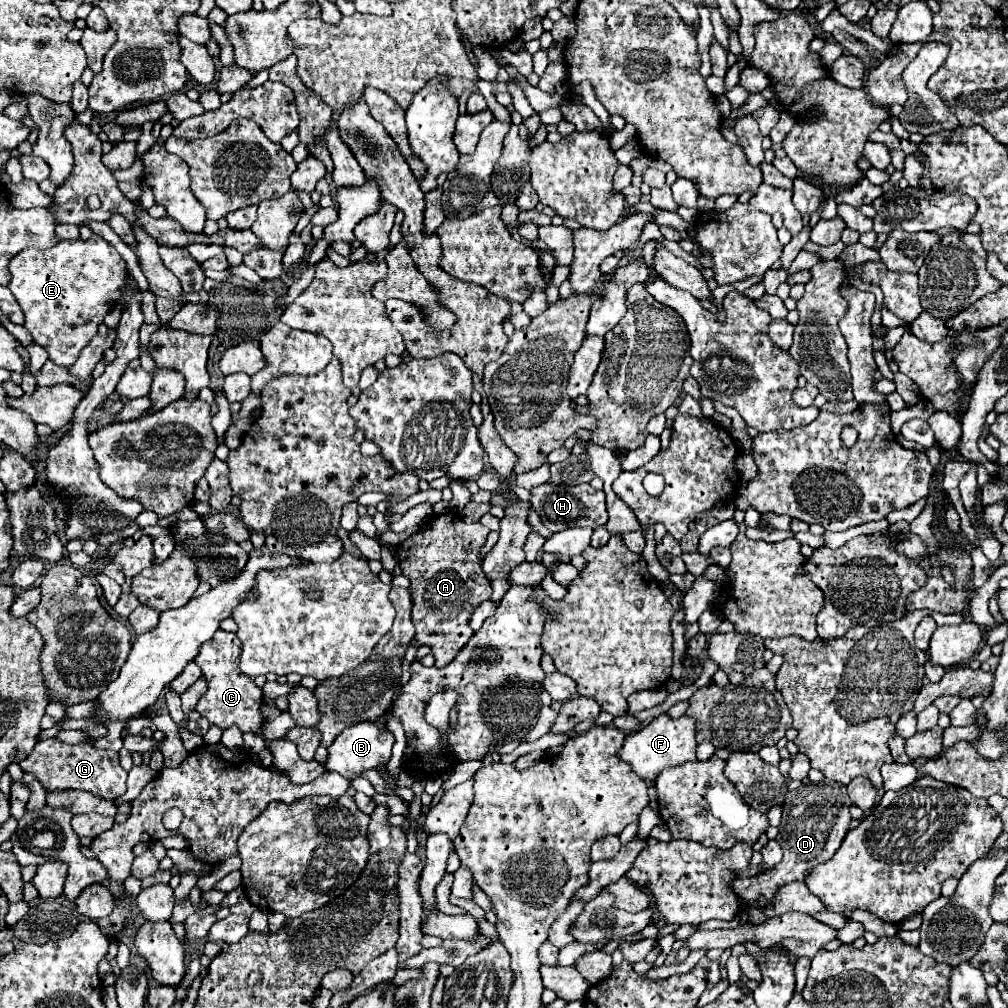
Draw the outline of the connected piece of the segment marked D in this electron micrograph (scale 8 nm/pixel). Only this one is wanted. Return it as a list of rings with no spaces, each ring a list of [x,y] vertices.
[[[827,778],[817,784],[811,780],[803,780],[799,788],[789,790],[783,802],[783,820],[779,824],[779,836],[777,836],[777,842],[783,848],[783,860],[765,874],[751,878],[737,878],[733,890],[739,892],[743,900],[757,902],[761,898],[771,900],[775,892],[787,882],[805,880],[811,868],[827,862],[839,850],[851,822],[849,806],[851,798],[845,786],[841,786],[839,782],[831,782]]]

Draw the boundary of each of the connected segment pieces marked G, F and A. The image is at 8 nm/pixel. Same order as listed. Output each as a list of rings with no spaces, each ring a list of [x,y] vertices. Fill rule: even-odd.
[[[57,738],[37,742],[33,752],[19,764],[23,772],[31,772],[39,778],[45,790],[85,790],[109,800],[119,798],[125,792],[127,772],[119,764],[119,756],[113,750],[97,750],[93,744],[61,744]]]
[[[661,714],[659,718],[655,718],[651,724],[643,726],[641,730],[629,732],[625,738],[625,744],[617,752],[617,756],[623,762],[627,762],[637,776],[641,776],[643,780],[655,782],[663,768],[693,762],[695,760],[695,748],[697,748],[695,720],[689,716],[681,716],[677,720],[671,720],[667,714]]]
[[[457,510],[433,516],[419,532],[397,544],[395,558],[399,560],[403,576],[411,580],[413,596],[413,624],[417,628],[417,642],[427,644],[435,656],[435,666],[447,666],[455,654],[473,636],[469,618],[473,610],[491,598],[491,580],[483,576],[481,548],[485,546],[489,530],[485,526],[469,524]]]

